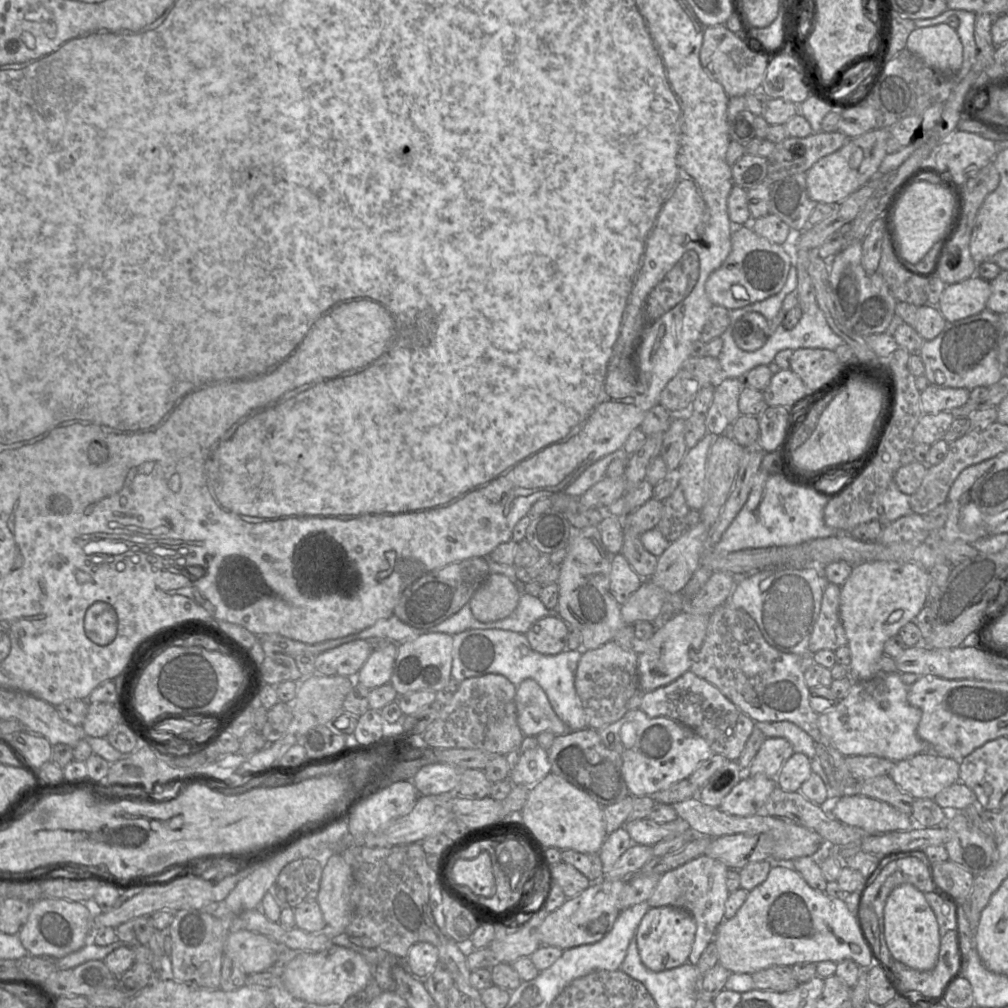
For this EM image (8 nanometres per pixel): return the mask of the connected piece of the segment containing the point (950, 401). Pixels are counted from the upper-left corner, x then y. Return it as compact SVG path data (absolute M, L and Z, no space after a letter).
M930 384L920 393L923 414L952 411L965 405L970 391L965 388L947 388Z

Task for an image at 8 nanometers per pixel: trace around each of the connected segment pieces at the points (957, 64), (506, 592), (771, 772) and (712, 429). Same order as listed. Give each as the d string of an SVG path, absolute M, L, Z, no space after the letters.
M946 23L914 29L908 36L906 50L944 75L956 76L962 66L961 40Z
M490 574L470 599L474 617L483 623L496 622L509 617L519 603L516 585L505 575Z
M781 737L766 738L745 775L763 774L776 779L785 762L794 753L791 743Z
M721 378L714 390L712 405L705 414L707 432L721 435L728 431L739 417L739 396L745 384L743 379Z

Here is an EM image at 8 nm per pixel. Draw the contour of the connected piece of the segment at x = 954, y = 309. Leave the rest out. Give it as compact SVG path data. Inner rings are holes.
M972 276L947 285L941 294L938 310L947 322L962 320L987 309L990 295L990 281Z

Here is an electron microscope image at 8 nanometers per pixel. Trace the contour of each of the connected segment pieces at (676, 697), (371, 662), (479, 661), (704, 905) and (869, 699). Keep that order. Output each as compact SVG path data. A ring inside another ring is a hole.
M691 670L665 686L644 692L639 709L650 718L668 717L691 729L708 743L714 754L723 755L728 761L739 759L755 728L755 721L716 686L698 677Z
M396 643L373 650L359 672L354 675L354 680L369 690L390 683L397 653Z
M468 629L453 635L451 676L462 682L489 673L500 674L516 687L525 679L534 679L545 691L556 715L572 730L588 727L588 717L575 689L575 673L582 649L565 649L556 655L534 651L526 635L501 629Z
M701 855L663 875L647 900L650 908L671 906L684 909L695 919L697 930L688 962L697 965L702 953L713 940L716 929L725 919L725 903L730 892L726 887L729 868L707 855Z
M899 672L879 674L867 681L852 681L847 695L834 707L819 714L819 729L831 745L845 757L873 755L898 762L919 753L933 753L930 746L917 734L922 712L908 702L907 694L908 688Z

